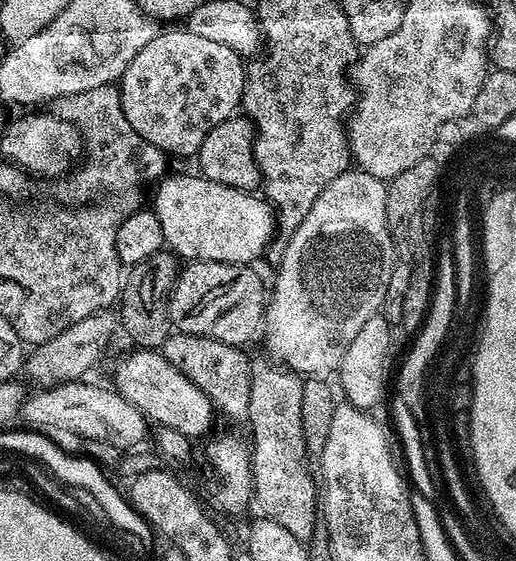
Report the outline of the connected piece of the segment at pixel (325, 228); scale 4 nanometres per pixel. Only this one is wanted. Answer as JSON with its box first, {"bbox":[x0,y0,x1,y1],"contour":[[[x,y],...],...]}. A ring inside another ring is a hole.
{"bbox":[265,168,395,376],"contour":[[[348,168],[344,174],[337,176],[323,191],[317,200],[313,200],[313,208],[309,208],[309,216],[305,216],[302,224],[286,239],[287,247],[283,250],[283,259],[279,262],[279,272],[275,276],[275,287],[270,287],[269,301],[265,311],[265,334],[267,330],[267,346],[276,354],[282,365],[295,371],[300,376],[331,376],[341,364],[341,356],[345,356],[345,348],[353,341],[353,336],[361,332],[365,320],[376,317],[382,311],[383,301],[389,292],[389,280],[395,271],[395,236],[387,219],[387,182],[358,168]]]}

